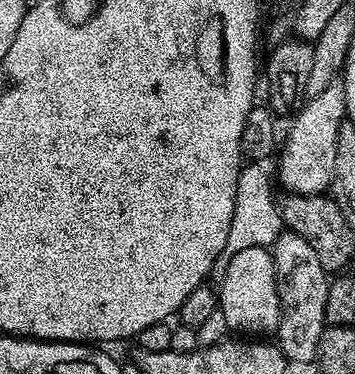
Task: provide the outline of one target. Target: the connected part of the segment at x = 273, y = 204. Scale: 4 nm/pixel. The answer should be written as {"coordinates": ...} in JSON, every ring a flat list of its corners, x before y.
{"coordinates":[[243,165,240,176,236,180,236,200,232,208,232,228,228,228,228,244,224,244,224,252,216,256,216,264,212,264,210,269,210,278,215,283,219,284,224,280,225,269,228,268,229,261,236,252,257,246,273,247,274,241,284,233,280,202,277,197,274,199,275,183,272,181,271,171,269,174,262,166,265,165]]}

